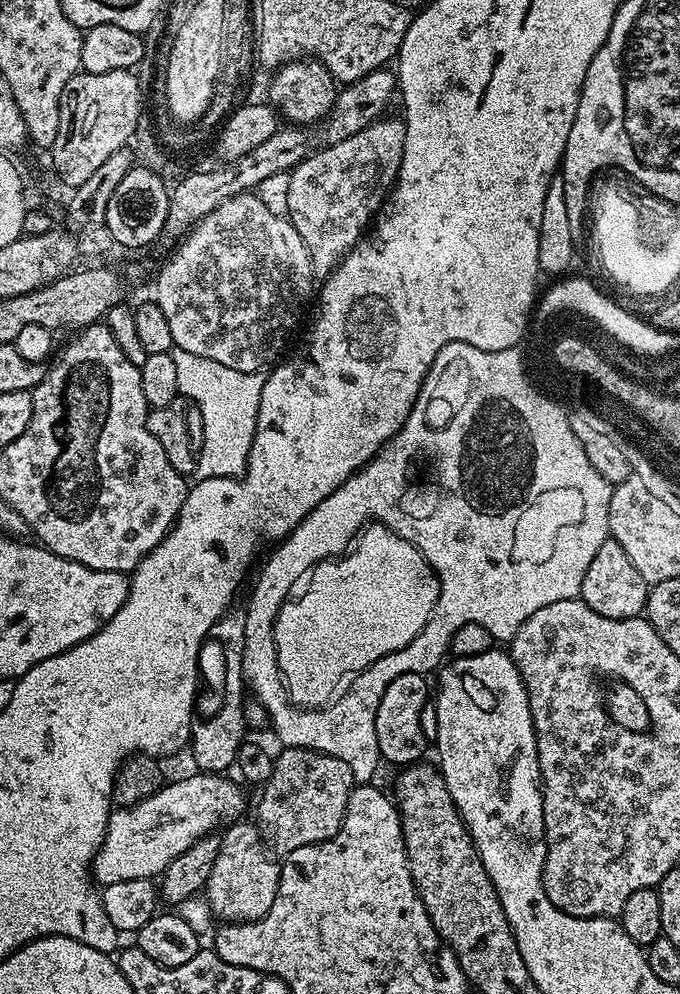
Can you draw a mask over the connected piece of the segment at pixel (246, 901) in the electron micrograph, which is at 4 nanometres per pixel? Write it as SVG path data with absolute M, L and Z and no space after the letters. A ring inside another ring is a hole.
M233 822L223 829L220 836L218 859L203 895L213 917L220 922L247 922L260 920L274 906L280 881L280 864L272 861L266 841L255 823Z

